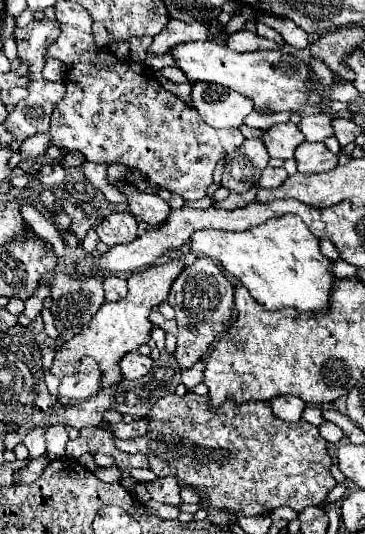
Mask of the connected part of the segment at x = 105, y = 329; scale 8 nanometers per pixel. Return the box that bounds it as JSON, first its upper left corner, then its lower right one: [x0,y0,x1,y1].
[51,259,183,389]

